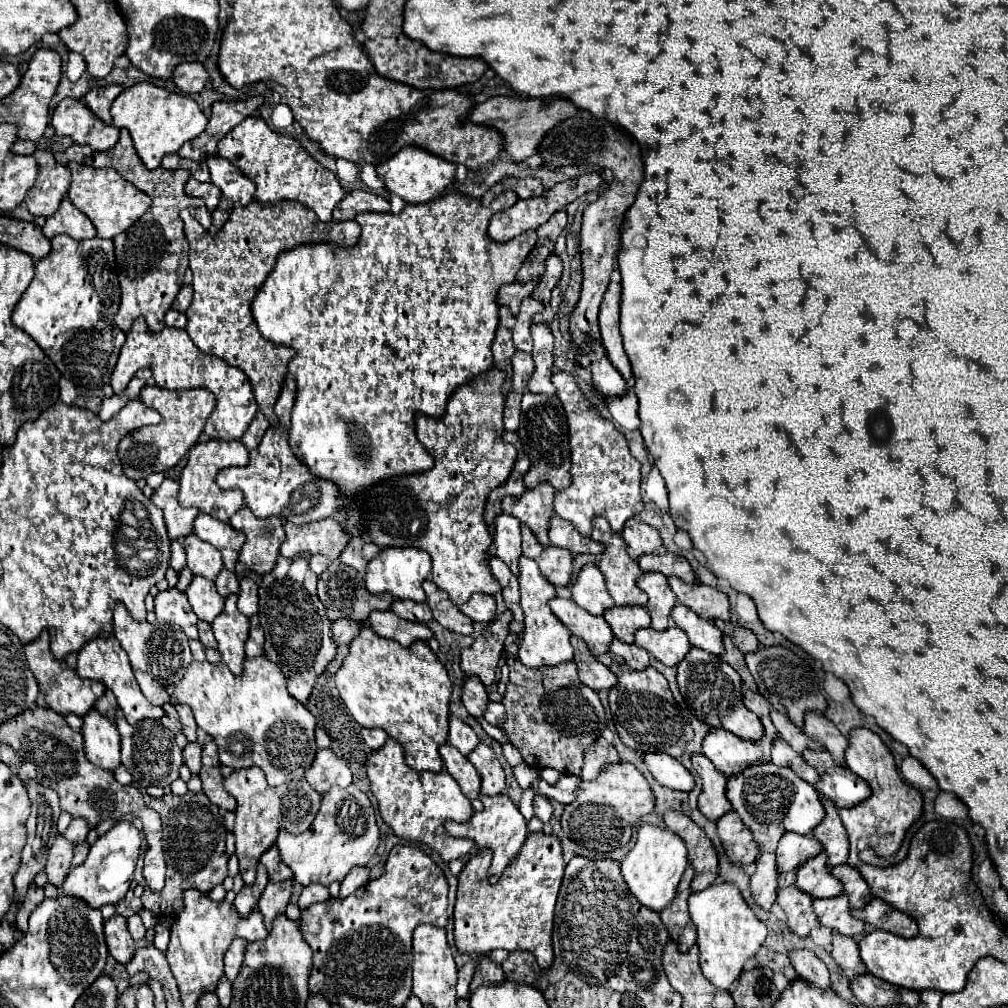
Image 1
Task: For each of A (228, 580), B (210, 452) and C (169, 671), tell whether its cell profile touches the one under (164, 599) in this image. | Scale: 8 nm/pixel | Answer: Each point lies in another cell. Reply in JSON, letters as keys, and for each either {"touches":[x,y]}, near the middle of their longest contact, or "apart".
{"A":"apart","B":"apart","C":{"touches":[175,625]}}

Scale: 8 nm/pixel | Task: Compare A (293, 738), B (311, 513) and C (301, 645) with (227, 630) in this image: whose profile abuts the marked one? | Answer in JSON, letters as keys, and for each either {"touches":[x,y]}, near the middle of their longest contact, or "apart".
{"A":{"touches":[231,671]},"B":"apart","C":{"touches":[247,638]}}

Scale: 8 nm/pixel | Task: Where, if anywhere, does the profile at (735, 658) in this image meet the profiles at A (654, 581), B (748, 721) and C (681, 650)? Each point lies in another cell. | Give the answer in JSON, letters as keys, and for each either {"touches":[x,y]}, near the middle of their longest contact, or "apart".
{"A":"apart","B":{"touches":[733,669]},"C":"apart"}

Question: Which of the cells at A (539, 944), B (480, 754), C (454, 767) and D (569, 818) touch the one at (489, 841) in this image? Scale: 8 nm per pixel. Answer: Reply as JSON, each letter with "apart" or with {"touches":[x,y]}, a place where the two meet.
{"A":{"touches":[506,867]},"B":{"touches":[491,795]},"C":{"touches":[482,805]},"D":"apart"}

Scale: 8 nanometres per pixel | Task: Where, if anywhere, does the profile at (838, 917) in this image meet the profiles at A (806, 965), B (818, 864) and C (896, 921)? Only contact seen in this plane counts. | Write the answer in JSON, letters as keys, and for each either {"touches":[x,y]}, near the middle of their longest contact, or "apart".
{"A":"apart","B":{"touches":[828,897]},"C":{"touches":[857,917]}}

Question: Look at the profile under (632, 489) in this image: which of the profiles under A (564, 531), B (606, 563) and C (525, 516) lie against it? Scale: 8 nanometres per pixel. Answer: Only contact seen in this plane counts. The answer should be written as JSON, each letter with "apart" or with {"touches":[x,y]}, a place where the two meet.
{"A":{"touches":[573,525]},"B":{"touches":[607,521]},"C":{"touches":[553,503]}}

